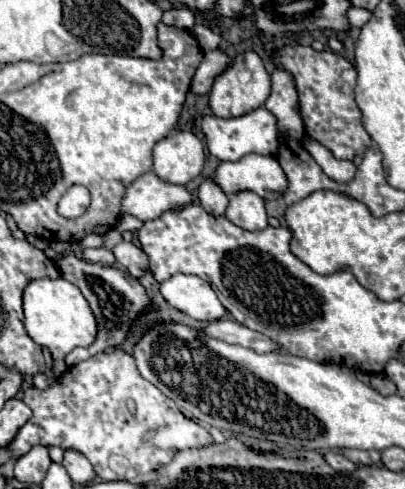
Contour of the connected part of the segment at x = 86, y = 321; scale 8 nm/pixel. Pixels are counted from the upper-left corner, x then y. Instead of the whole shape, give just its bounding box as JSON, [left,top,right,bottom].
[23,278,97,378]

